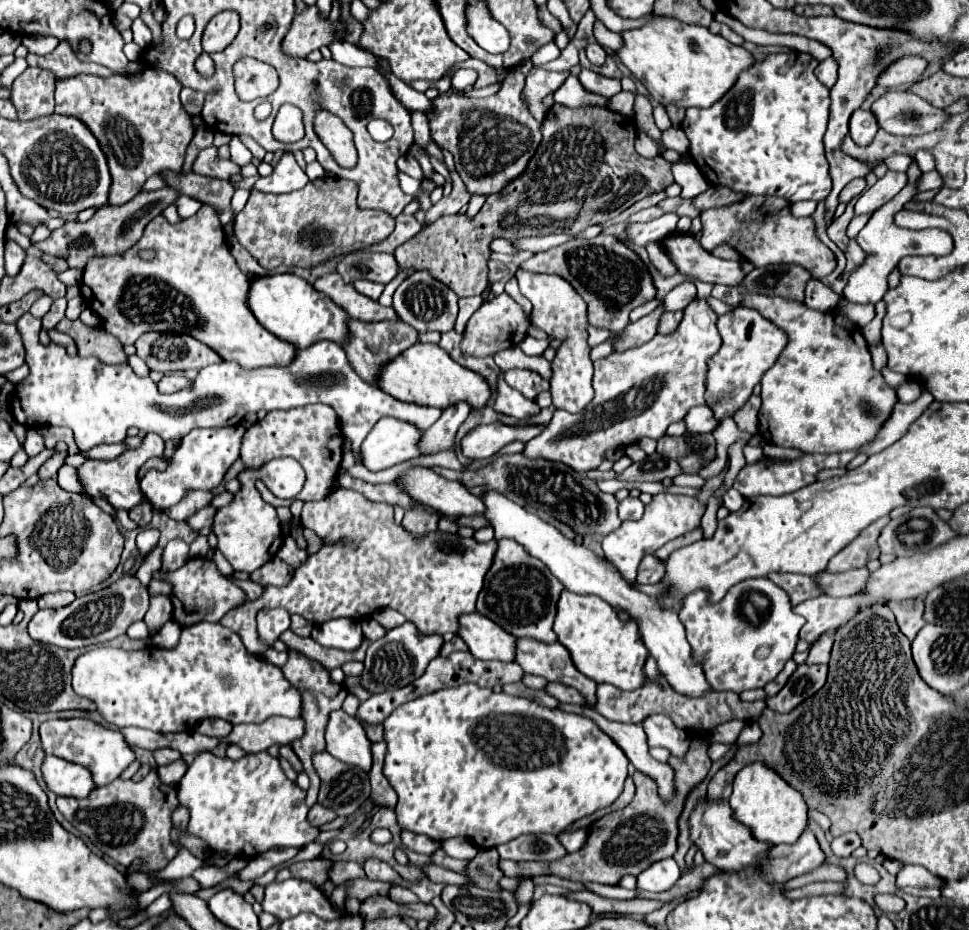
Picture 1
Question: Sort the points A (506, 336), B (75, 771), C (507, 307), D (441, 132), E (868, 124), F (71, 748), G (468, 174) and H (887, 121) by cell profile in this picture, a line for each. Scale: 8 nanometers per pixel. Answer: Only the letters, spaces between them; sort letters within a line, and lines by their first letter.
A C
B
D G
E
F
H

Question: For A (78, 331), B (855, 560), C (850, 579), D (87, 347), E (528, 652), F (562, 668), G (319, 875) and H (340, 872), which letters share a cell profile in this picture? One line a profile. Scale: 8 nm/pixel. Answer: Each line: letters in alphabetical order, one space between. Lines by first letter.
A D
B
C
E F
G
H

